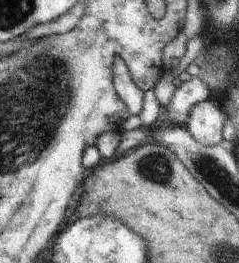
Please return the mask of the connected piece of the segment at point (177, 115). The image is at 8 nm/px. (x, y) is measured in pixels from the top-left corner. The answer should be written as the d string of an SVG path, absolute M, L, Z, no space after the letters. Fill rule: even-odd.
M192 76L190 80L182 82L180 87L175 89L162 118L169 119L174 125L184 124L194 103L211 99L212 95L202 76Z

